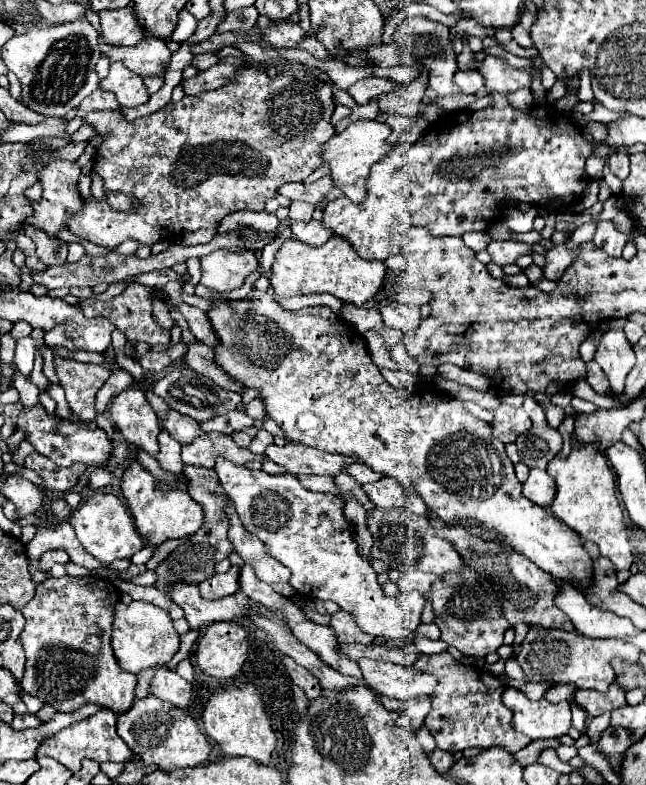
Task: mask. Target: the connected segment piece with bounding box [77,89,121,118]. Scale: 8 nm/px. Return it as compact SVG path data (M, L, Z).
M95 89L89 97L85 97L81 101L77 115L84 118L89 113L93 113L93 111L117 111L117 109L121 109L121 107L119 107L119 103L109 93L103 93L101 89Z

